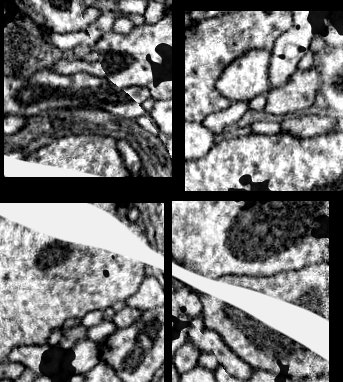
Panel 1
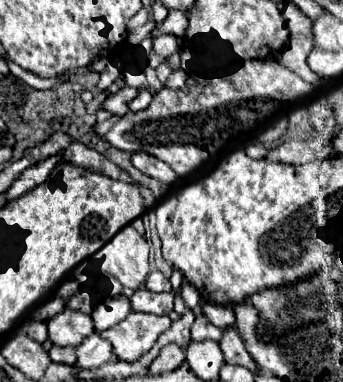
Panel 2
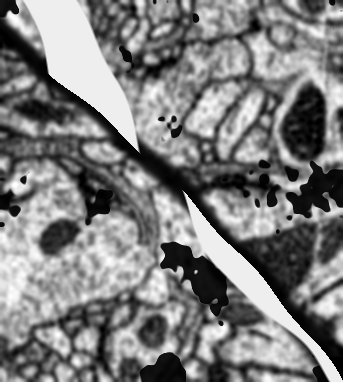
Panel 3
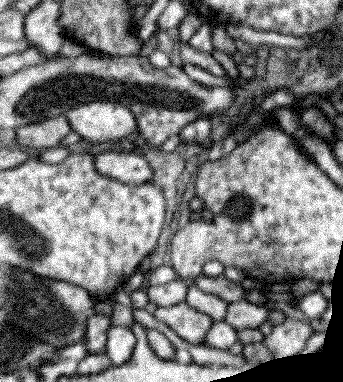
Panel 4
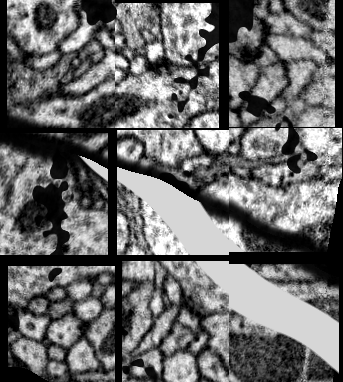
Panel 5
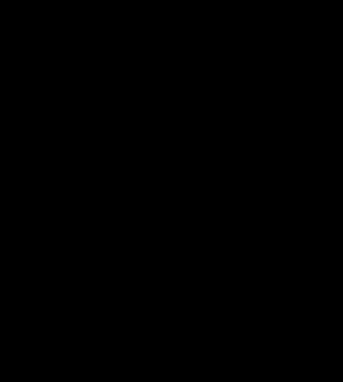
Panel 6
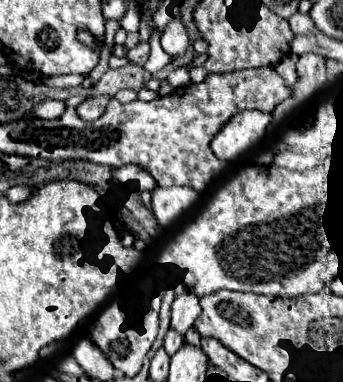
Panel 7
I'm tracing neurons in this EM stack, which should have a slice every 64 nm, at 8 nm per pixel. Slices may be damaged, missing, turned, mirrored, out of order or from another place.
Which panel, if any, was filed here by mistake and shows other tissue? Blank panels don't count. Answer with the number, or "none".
none

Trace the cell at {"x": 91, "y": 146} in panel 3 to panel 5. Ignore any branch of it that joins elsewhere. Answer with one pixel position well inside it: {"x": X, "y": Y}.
{"x": 126, "y": 152}

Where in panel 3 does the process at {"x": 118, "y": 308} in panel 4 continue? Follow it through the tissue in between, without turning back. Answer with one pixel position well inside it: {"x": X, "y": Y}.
{"x": 195, "y": 371}

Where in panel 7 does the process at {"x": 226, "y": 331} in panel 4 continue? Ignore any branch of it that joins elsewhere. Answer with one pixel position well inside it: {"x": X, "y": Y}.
{"x": 86, "y": 353}

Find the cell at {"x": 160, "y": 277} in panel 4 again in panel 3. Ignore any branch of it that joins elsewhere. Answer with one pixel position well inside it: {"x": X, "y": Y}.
{"x": 155, "y": 289}

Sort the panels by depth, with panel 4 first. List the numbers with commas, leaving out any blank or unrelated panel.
4, 2, 5, 1, 7, 3

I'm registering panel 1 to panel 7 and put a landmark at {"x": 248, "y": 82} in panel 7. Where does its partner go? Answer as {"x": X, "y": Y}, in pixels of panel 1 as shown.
{"x": 248, "y": 16}

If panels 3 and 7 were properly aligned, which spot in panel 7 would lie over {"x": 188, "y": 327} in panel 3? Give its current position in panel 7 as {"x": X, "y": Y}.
{"x": 162, "y": 303}

